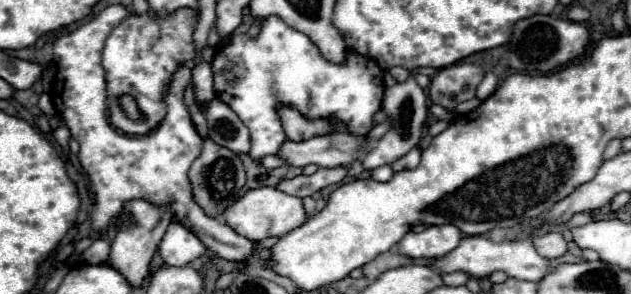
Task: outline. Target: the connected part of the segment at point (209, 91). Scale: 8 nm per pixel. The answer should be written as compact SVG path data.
M201 63L193 69L193 83L195 83L195 99L199 105L209 103L215 99L215 89L213 89L213 71L209 63Z

